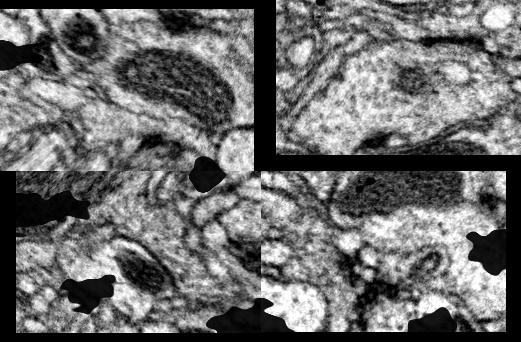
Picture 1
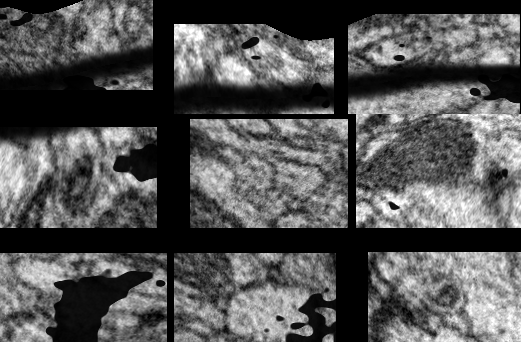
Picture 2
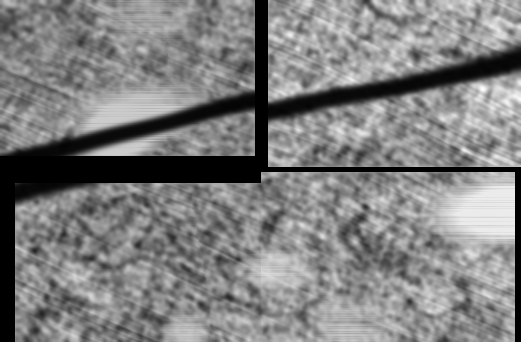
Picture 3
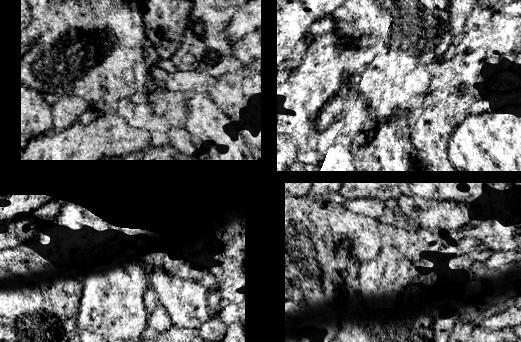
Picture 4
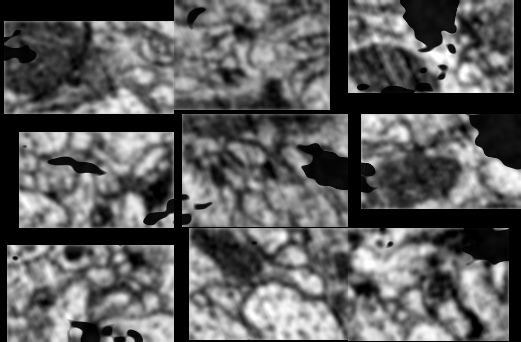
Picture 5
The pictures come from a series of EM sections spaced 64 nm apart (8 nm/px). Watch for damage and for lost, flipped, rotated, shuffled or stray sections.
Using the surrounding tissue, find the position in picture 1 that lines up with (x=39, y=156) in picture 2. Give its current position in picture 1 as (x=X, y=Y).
(x=31, y=22)

